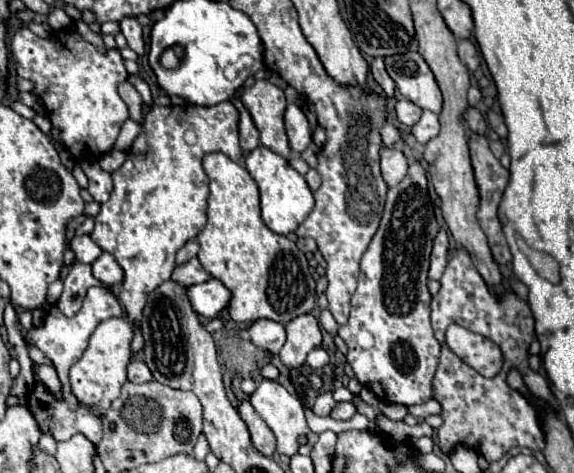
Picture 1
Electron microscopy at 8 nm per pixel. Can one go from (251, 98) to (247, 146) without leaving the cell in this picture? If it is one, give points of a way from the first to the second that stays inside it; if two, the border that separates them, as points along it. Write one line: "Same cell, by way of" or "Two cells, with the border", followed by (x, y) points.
Two cells, with the border (239, 99), (242, 101), (244, 108), (250, 113), (258, 129), (261, 145)

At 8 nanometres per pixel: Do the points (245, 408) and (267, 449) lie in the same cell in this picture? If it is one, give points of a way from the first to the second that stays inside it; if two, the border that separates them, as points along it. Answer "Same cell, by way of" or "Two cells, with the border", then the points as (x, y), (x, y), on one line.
Same cell, by way of (259, 429)

